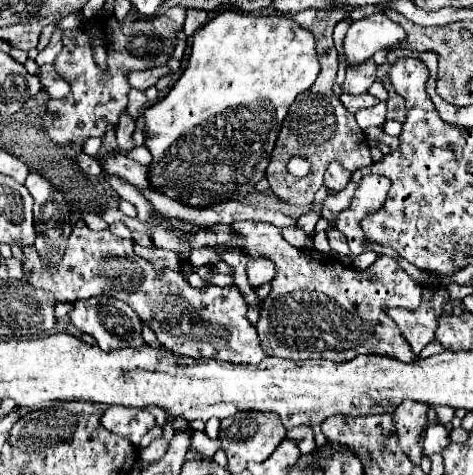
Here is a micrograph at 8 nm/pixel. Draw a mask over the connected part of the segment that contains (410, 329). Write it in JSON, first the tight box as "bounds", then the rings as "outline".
{"bounds":[388,287,450,355],"outline":[[[424,287],[424,301],[416,311],[406,311],[402,308],[388,309],[388,315],[400,327],[402,335],[406,337],[416,355],[420,355],[420,351],[434,339],[438,317],[442,315],[442,305],[446,301],[450,301],[446,287],[438,289]]]}

